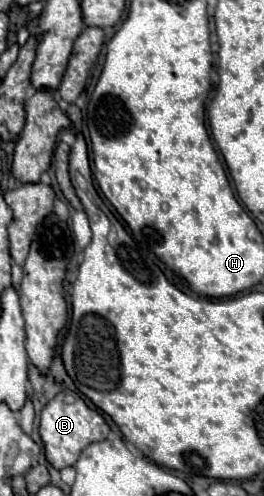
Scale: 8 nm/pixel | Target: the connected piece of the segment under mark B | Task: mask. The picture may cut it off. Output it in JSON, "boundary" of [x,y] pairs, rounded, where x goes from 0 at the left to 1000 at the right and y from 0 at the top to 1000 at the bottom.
{"boundary":[[[242,786],[242,790],[220,790],[220,794],[167,819],[167,827],[152,835],[152,883],[167,891],[174,927],[212,948],[235,948],[235,944],[280,940],[295,919],[311,915],[311,907],[333,895],[402,887],[417,859],[402,855],[402,847],[364,827],[333,823],[326,810],[288,790]]]}

